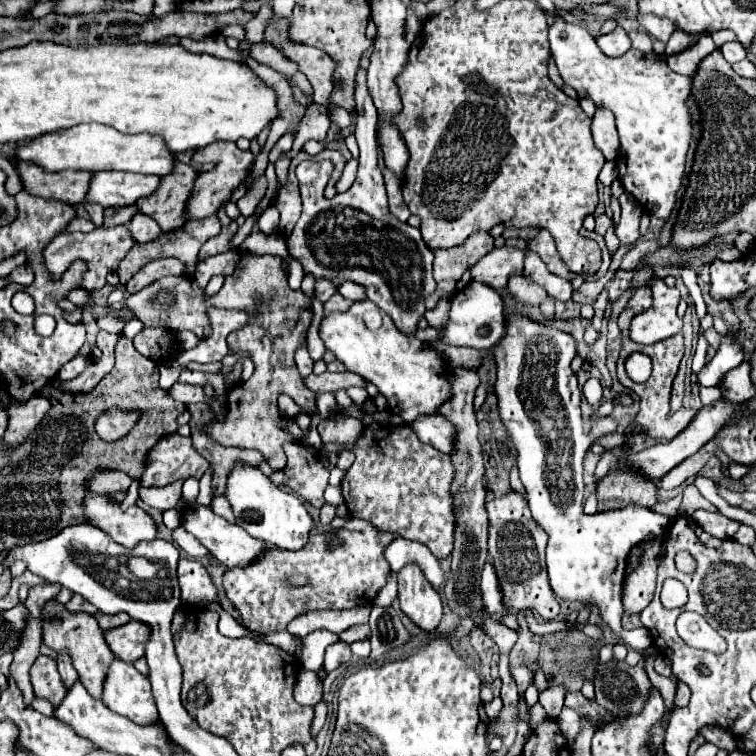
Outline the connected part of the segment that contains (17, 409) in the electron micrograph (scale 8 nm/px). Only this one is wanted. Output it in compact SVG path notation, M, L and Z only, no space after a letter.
M41 395L29 399L27 405L11 405L7 409L9 411L9 427L5 431L3 441L13 447L17 443L23 443L25 435L29 435L29 431L35 431L35 427L41 423L47 409L49 409L49 401Z

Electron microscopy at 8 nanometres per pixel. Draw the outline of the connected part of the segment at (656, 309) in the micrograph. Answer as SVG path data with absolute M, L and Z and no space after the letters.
M653 279L653 305L633 317L629 337L641 345L653 345L681 331L683 321L677 315L679 289L667 287L663 279Z

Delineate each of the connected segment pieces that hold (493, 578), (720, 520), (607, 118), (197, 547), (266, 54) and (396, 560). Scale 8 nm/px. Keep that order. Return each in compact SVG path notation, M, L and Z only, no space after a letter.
M487 561L485 565L485 571L483 571L483 577L481 577L481 595L483 595L483 603L485 603L485 609L489 613L495 613L495 611L503 611L503 595L501 595L501 589L499 589L499 583L497 583L497 575L493 571L493 565Z
M697 511L697 515L693 515L693 521L697 521L709 535L719 537L719 539L731 539L739 529L737 521L731 521L721 513Z
M601 107L595 109L595 115L591 119L591 135L595 145L603 151L605 159L617 159L619 137L615 129L615 117L609 109L607 111Z
M177 527L173 531L173 539L175 543L189 555L189 557L195 557L195 559L201 559L205 557L209 551L205 551L205 547L201 543L197 543L197 539L193 539L193 535L189 535L183 527Z
M257 43L257 45L251 45L249 49L251 57L255 57L257 61L273 67L275 71L279 73L285 73L285 75L295 75L297 73L297 63L289 61L279 49L275 49L271 43Z
M399 537L385 549L385 557L387 557L393 573L399 573L405 565L415 563L415 565L419 565L419 569L423 571L425 579L435 589L439 589L439 585L443 583L441 563L437 563L433 553L425 545L421 545L417 541L409 541L409 539Z

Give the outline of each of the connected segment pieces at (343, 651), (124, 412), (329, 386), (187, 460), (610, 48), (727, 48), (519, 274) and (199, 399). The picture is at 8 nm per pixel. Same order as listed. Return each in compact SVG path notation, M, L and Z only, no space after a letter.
M335 643L335 645L331 645L329 649L327 649L327 653L325 653L325 671L333 671L333 669L337 669L341 663L345 663L345 661L349 661L351 659L351 647L347 645L347 643Z
M111 407L103 411L97 421L95 421L95 431L103 441L117 441L135 427L135 423L141 419L143 411L133 411L133 409L121 409L121 407Z
M345 371L345 373L321 373L321 375L307 375L305 379L305 385L309 389L313 389L315 393L325 393L325 391L337 391L337 389L347 389L349 385L359 385L359 387L365 387L365 379L357 373L351 373L351 371Z
M173 433L173 435L167 435L167 439L161 439L161 443L157 443L157 447L153 447L153 451L149 453L149 463L141 477L141 485L143 487L165 487L173 481L185 481L189 477L201 479L203 473L205 471L201 471L201 455L195 451L191 437L181 437L179 433Z
M617 27L613 33L601 35L601 37L597 39L597 47L603 51L603 55L615 59L615 57L625 55L625 53L631 49L631 41L629 41L627 33L625 33L621 27Z
M737 41L725 43L725 45L721 47L721 51L723 51L723 55L725 55L725 59L727 59L729 63L737 63L737 61L743 61L743 59L745 59L745 49L743 49L743 45L737 43Z
M513 271L513 275L509 275L507 287L525 305L539 305L547 297L547 291L541 285L527 279L523 271Z
M173 385L169 389L169 395L173 395L173 399L191 405L191 403L207 403L207 397L203 393L201 385Z

